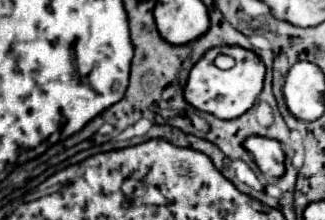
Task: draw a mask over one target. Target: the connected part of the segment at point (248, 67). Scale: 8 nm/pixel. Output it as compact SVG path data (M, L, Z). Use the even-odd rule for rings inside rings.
M239 45L233 47L213 47L209 49L191 69L187 85L185 85L185 99L189 105L193 105L199 111L211 113L219 119L237 119L243 113L247 113L253 105L257 95L263 89L263 77L265 77L265 65L263 61L249 49L243 49ZM221 53L229 53L235 59L235 67L233 69L219 69L215 67L215 57Z

